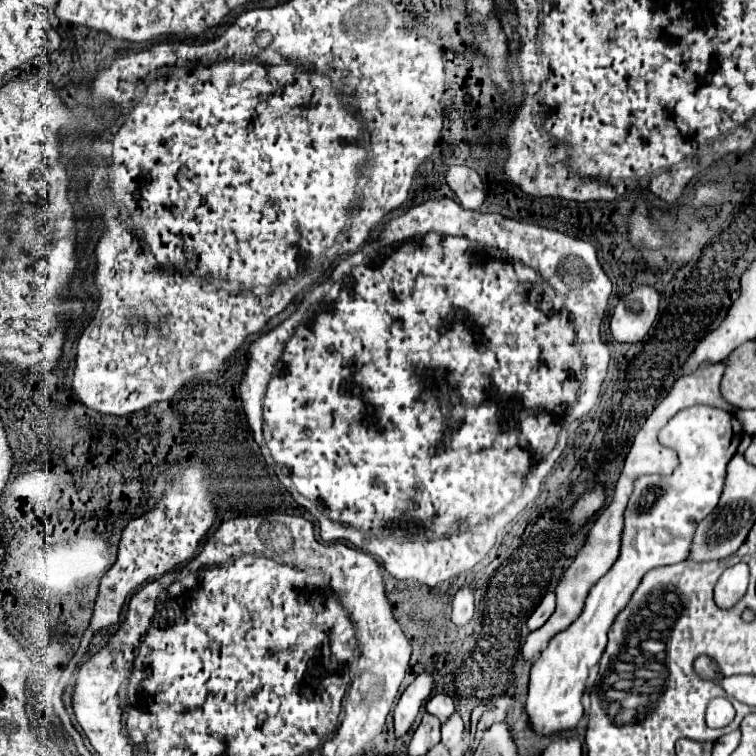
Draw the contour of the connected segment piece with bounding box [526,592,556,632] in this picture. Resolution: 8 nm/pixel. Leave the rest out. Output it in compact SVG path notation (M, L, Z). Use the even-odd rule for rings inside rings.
M548 592L544 598L542 598L542 602L538 604L538 608L530 614L530 618L526 620L526 626L528 626L528 630L532 632L532 630L538 630L540 626L544 626L546 624L546 620L552 616L552 612L554 612L554 592Z

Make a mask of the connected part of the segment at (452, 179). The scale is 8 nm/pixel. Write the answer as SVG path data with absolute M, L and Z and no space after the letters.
M450 166L446 172L446 182L454 190L464 208L478 210L482 206L486 192L476 170L468 166Z

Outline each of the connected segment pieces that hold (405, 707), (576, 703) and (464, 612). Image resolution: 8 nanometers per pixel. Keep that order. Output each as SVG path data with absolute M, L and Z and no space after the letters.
M420 674L416 680L404 690L400 696L396 708L394 708L394 728L396 728L396 738L402 738L408 734L412 728L420 708L426 704L430 698L430 692L434 688L434 678L430 674Z
M690 406L674 414L668 424L660 430L660 442L666 448L676 450L678 454L678 468L668 476L642 476L636 478L634 482L634 492L630 496L630 502L624 510L624 530L622 530L622 546L620 546L620 556L614 562L614 566L592 586L586 604L582 608L582 614L560 634L556 634L546 650L540 652L538 660L532 664L530 670L530 692L528 692L528 702L526 702L526 712L530 716L530 724L534 732L540 734L552 734L560 730L574 730L578 720L584 714L582 708L582 696L586 691L586 681L590 668L602 658L602 652L608 642L608 630L614 624L616 616L620 610L624 610L638 588L640 580L644 574L656 566L666 566L666 564L678 564L688 558L694 530L698 528L698 522L702 522L714 506L718 506L718 498L724 490L726 482L726 466L730 458L736 454L738 444L742 440L742 424L738 418L726 410L712 408L712 406Z
M460 588L452 602L452 622L456 626L468 624L474 616L474 596L470 588Z

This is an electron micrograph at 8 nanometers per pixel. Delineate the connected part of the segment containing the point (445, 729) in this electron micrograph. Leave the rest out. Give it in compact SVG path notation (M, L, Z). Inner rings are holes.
M454 712L444 724L442 724L442 744L446 748L454 748L464 738L464 724L458 712Z

